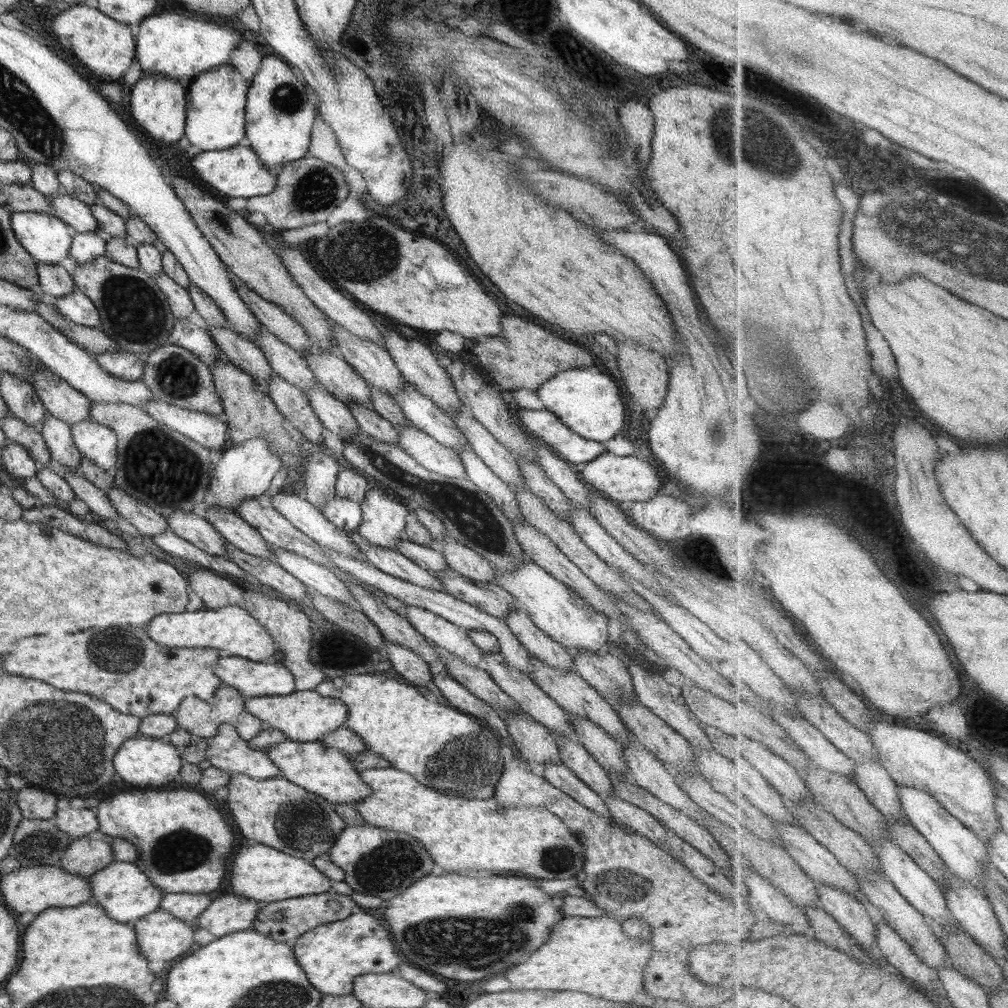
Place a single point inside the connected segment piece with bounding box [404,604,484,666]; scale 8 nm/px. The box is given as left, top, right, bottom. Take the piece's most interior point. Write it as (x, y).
(455, 639)

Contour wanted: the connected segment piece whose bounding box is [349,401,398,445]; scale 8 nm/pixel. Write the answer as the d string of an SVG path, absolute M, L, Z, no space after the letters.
M358 401L350 403L350 412L356 419L360 431L384 443L398 445L398 432L390 421L382 418L372 407L366 407Z

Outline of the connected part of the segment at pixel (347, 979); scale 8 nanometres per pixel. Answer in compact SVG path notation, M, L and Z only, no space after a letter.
M364 910L341 921L318 925L295 939L292 945L294 957L304 969L310 985L325 996L350 994L352 982L357 976L394 972L398 964L407 962L396 949L385 920L380 920Z

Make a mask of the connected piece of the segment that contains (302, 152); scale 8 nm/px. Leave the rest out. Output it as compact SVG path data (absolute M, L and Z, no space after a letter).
M274 56L262 58L260 70L252 78L247 92L245 113L245 143L248 143L250 149L254 149L254 154L258 155L258 160L262 161L264 167L277 170L286 163L308 156L311 130L314 124L314 116L316 116L316 102L313 100L305 81L286 61Z

